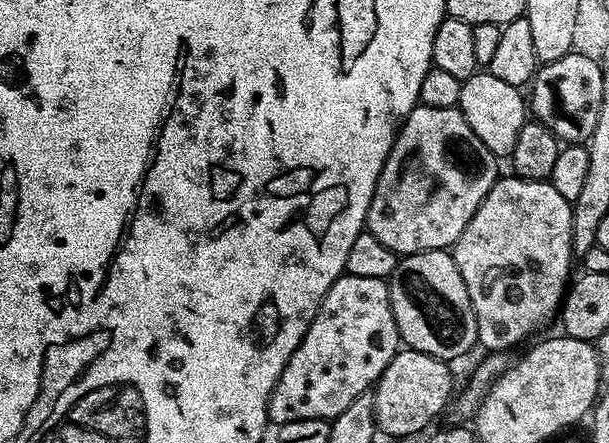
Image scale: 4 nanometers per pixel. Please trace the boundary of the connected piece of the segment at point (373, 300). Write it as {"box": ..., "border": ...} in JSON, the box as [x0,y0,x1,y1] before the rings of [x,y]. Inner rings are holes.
{"box":[269,273,402,426],"border":[[[345,273],[327,291],[305,338],[287,359],[283,375],[269,396],[269,419],[274,426],[295,419],[332,422],[359,395],[370,392],[387,363],[402,348],[395,315],[391,311],[389,282]]]}

